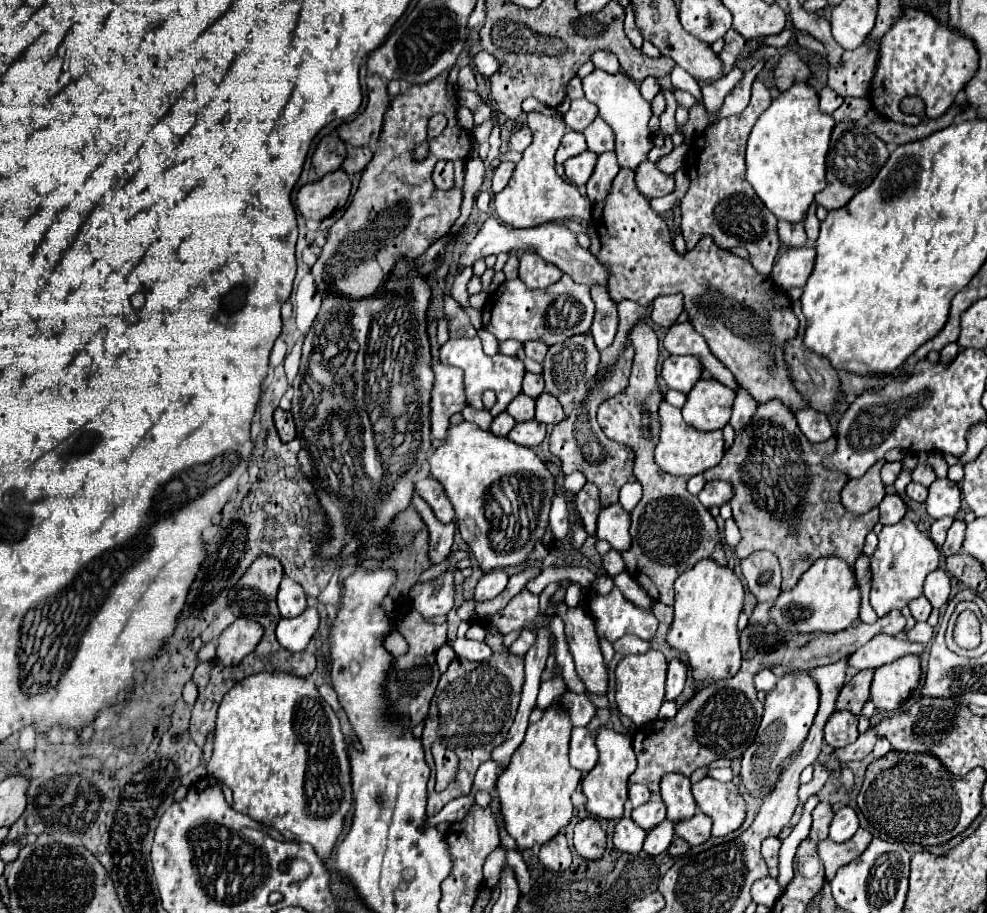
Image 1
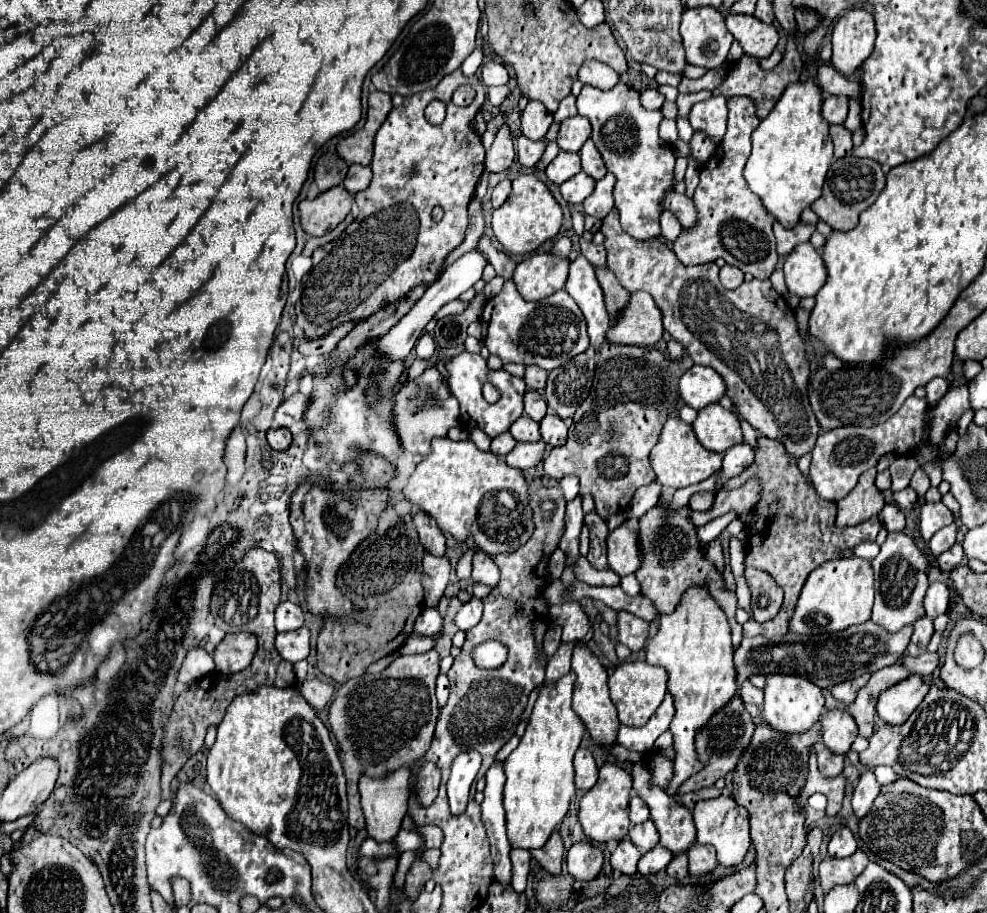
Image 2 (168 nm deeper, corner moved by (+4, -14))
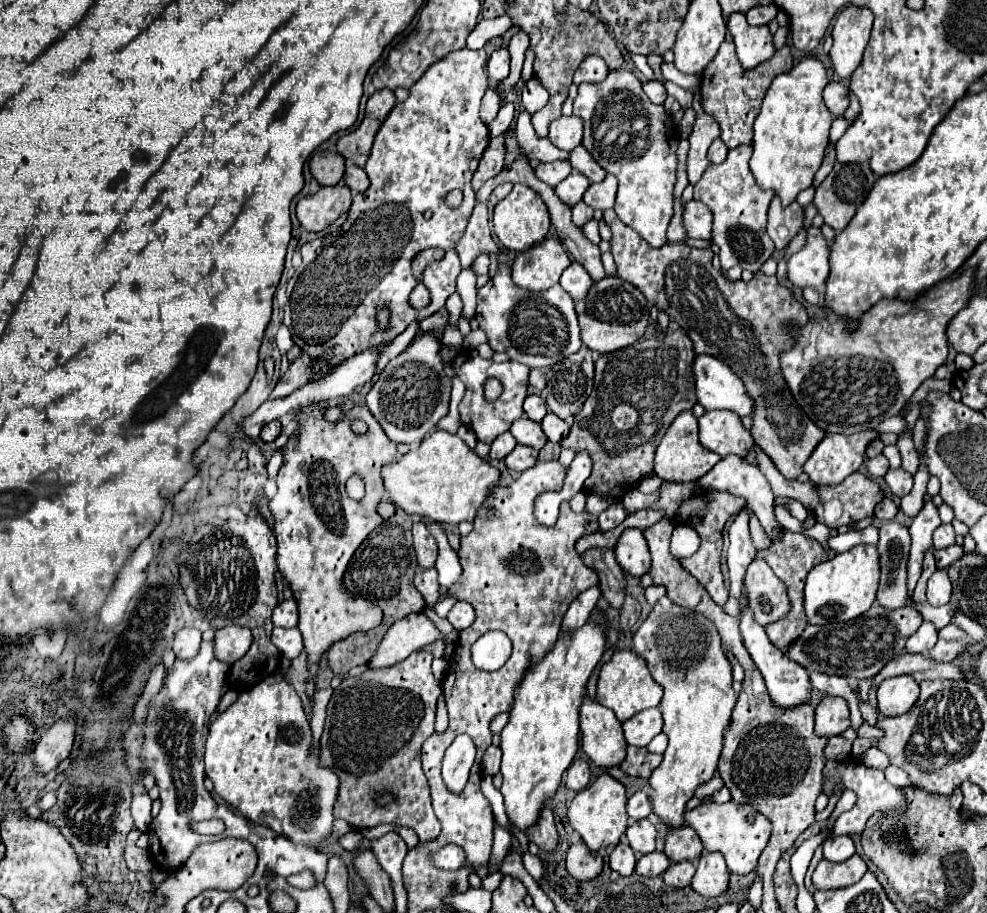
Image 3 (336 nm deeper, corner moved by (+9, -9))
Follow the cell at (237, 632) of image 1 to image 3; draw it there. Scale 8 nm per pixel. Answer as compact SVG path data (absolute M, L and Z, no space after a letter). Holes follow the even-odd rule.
M228 625L220 631L216 631L214 637L214 657L222 663L232 665L240 657L246 655L246 651L252 645L252 633L248 627L236 627Z

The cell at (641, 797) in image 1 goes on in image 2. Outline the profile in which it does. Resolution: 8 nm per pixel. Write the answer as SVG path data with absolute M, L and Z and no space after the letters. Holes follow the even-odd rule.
M633 796L631 798L631 804L629 804L629 818L631 818L631 824L641 824L645 820L649 820L649 810L647 810L647 804L639 798L639 796Z

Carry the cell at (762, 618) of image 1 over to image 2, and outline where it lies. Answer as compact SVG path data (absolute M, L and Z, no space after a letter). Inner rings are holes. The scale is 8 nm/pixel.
M759 438L759 448L755 450L755 462L749 466L741 476L733 478L727 488L739 488L745 484L751 476L757 476L763 486L763 498L753 508L755 522L749 530L749 552L745 556L745 566L753 568L765 568L775 582L785 590L785 602L779 614L765 622L757 624L755 620L747 620L743 624L743 636L759 636L773 638L779 634L789 632L789 620L797 606L797 598L801 594L801 588L813 568L817 568L821 562L839 558L839 552L843 548L853 548L859 542L875 540L877 532L882 528L878 517L851 526L851 528L837 528L835 526L835 502L823 500L817 496L815 488L811 488L805 480L805 476L799 472L797 462L793 462L783 444L769 438Z

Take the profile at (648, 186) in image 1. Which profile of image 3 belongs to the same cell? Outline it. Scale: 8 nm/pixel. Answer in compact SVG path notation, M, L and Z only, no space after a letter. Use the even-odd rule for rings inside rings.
M686 201L682 211L682 225L686 229L686 235L692 239L710 239L712 229L712 217L710 209L698 201Z

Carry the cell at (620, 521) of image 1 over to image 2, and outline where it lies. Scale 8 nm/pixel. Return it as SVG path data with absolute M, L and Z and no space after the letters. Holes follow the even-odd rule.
M629 518L607 538L609 568L619 576L639 570L639 518Z

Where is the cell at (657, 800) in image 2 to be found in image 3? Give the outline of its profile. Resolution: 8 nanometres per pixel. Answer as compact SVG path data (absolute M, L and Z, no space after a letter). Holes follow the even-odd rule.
M680 825L680 827L666 827L666 839L664 839L664 853L672 861L694 861L704 851L700 837L694 833L692 827Z

